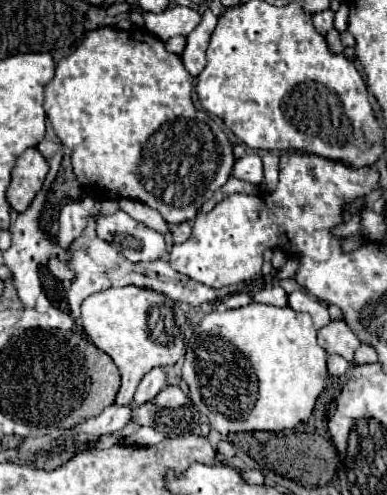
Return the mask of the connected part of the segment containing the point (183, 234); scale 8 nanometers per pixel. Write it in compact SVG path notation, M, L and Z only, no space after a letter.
M182 222L182 224L178 224L178 226L172 228L172 240L174 240L174 244L186 242L190 238L190 234L192 234L192 228L186 222Z

